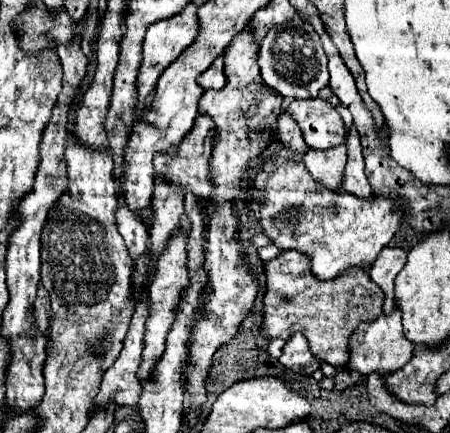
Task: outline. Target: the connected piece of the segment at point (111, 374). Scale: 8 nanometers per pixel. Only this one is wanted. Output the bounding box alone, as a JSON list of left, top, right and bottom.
[93,289,149,409]

